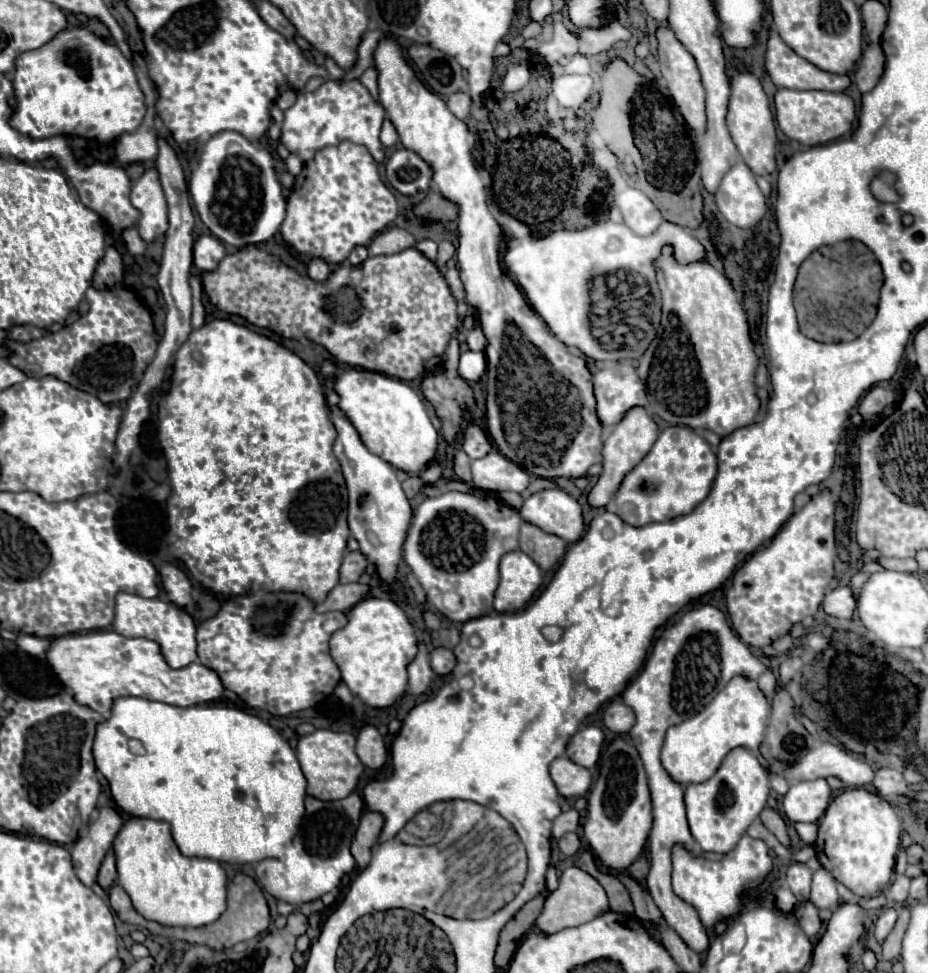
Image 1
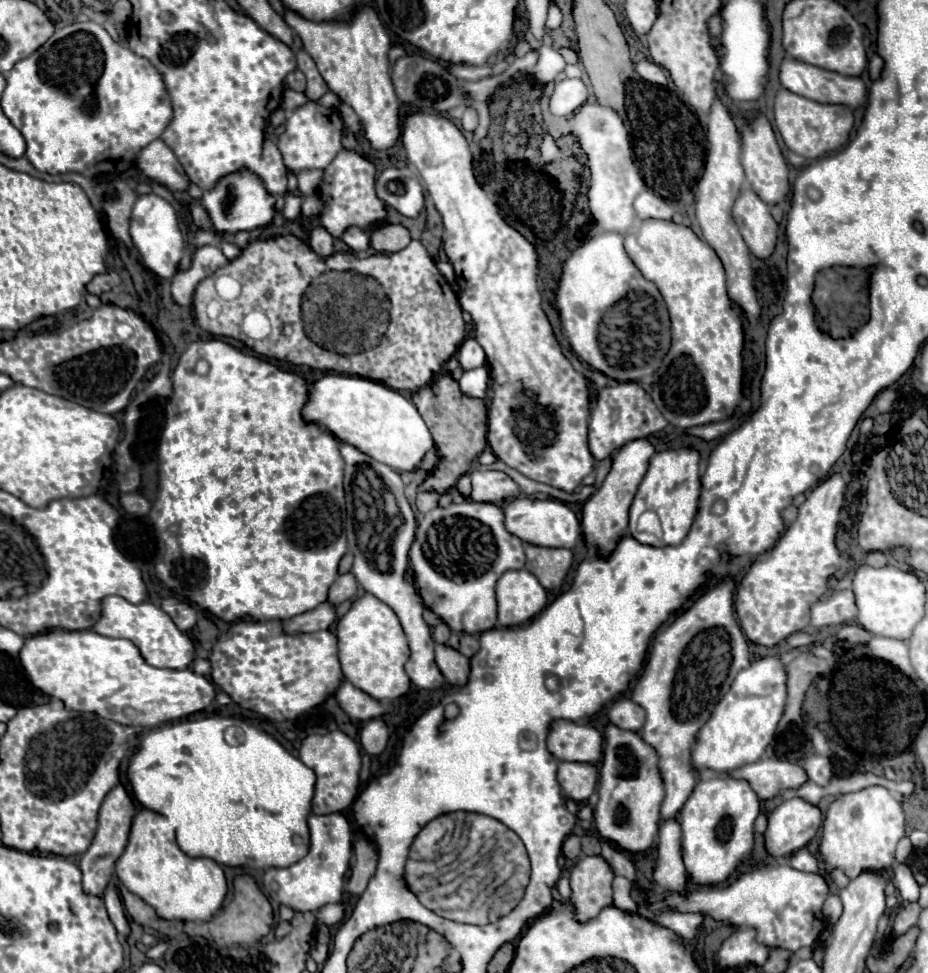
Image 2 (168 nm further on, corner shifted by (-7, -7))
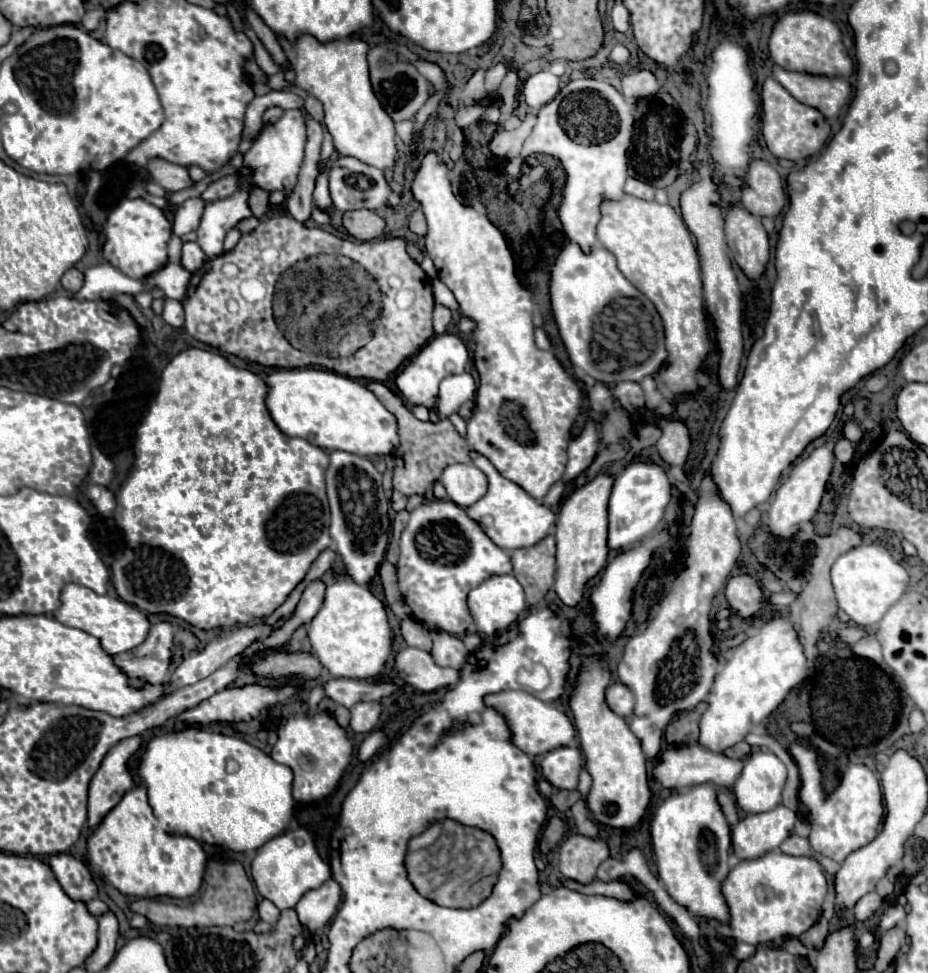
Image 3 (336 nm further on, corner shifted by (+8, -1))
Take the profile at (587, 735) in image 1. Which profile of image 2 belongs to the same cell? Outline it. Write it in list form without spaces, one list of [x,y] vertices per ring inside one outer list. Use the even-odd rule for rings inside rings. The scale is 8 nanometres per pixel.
[[[554,720],[546,736],[546,746],[558,762],[596,764],[602,756],[602,734],[588,724]]]

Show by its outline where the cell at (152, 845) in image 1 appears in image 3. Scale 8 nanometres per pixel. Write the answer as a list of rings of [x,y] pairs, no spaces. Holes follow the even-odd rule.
[[[143,786],[129,790],[103,818],[89,834],[87,850],[91,862],[99,866],[107,882],[121,894],[135,898],[191,898],[201,888],[207,864],[207,856],[197,840],[189,836],[171,836],[159,826]]]

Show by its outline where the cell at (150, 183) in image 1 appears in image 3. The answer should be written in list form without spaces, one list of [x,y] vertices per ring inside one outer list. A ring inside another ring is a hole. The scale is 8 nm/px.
[[[145,198],[121,200],[107,218],[105,236],[107,242],[103,246],[103,256],[129,278],[147,278],[167,264],[167,240],[171,236],[171,222],[165,218],[163,210],[151,202],[145,202]]]

